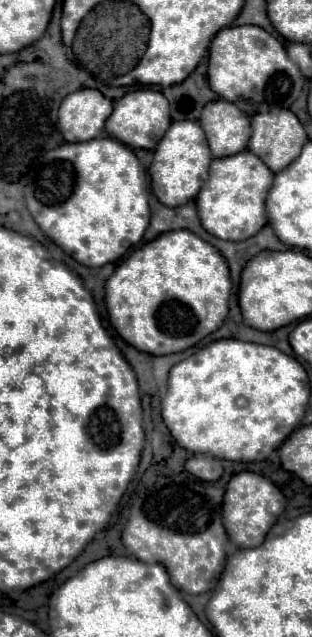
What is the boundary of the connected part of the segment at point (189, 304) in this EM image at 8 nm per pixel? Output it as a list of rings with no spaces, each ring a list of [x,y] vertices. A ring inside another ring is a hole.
[[[166,231],[130,253],[106,281],[106,307],[118,335],[150,355],[184,351],[214,333],[228,315],[232,283],[220,251],[192,231]]]

